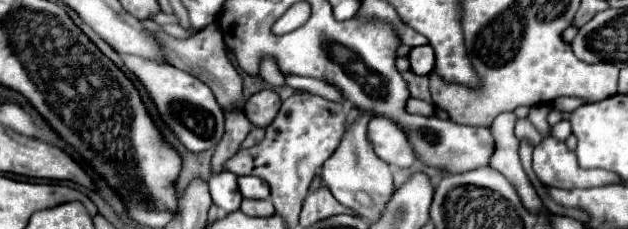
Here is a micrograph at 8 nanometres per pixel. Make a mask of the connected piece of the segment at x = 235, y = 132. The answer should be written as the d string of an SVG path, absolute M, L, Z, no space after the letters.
M241 109L225 111L225 115L227 115L225 117L225 135L211 157L211 173L225 171L225 163L241 149L243 139L249 135L249 131L253 127Z

